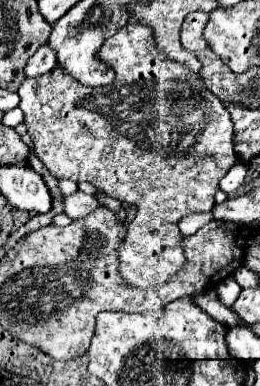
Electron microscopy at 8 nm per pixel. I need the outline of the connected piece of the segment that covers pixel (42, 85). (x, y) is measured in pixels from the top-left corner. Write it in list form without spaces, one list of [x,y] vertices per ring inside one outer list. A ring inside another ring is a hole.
[[[141,23],[124,25],[100,47],[100,59],[112,65],[116,81],[106,87],[84,87],[66,75],[60,67],[50,73],[24,79],[18,89],[20,109],[26,113],[28,135],[34,141],[34,153],[58,179],[88,181],[100,191],[138,207],[138,223],[130,223],[118,247],[118,261],[126,285],[150,289],[162,285],[186,265],[182,249],[182,231],[178,221],[190,213],[204,213],[214,207],[214,193],[220,179],[238,161],[234,155],[234,135],[230,113],[216,99],[198,75],[184,65],[170,61],[154,41],[153,31]]]

